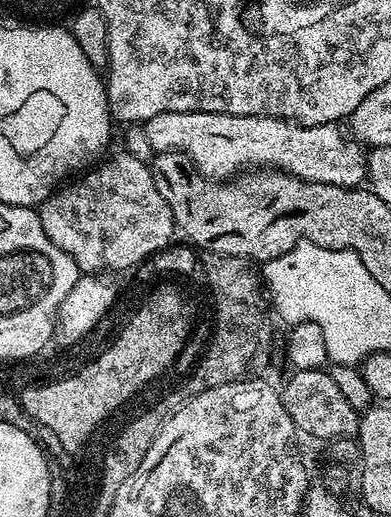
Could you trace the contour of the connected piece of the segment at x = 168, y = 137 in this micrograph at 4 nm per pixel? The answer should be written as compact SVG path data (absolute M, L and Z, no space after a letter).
M157 113L157 117L148 119L142 124L145 137L149 137L152 152L184 151L193 161L193 165L207 179L230 181L240 173L252 169L278 169L287 171L304 181L317 181L325 185L338 187L357 187L368 178L368 156L364 144L358 139L349 137L342 126L333 123L307 126L289 119L274 119L271 115L246 115L237 117L229 113Z

